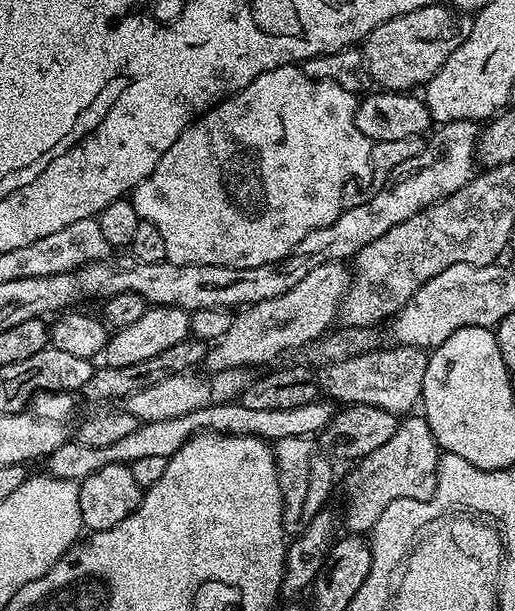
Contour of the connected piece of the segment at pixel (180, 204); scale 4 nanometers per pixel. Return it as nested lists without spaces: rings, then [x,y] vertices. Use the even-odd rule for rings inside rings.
[[[287,64],[278,66],[274,70],[266,70],[266,74],[258,74],[250,86],[225,96],[219,104],[208,109],[204,115],[199,116],[188,129],[182,133],[162,154],[158,166],[149,176],[143,180],[137,188],[132,189],[130,199],[134,210],[142,220],[151,222],[162,233],[162,239],[166,241],[166,260],[172,264],[190,266],[191,264],[213,264],[214,266],[234,266],[235,268],[249,268],[250,266],[266,266],[270,262],[278,262],[310,234],[310,230],[318,230],[322,226],[330,226],[342,209],[345,207],[344,191],[351,180],[371,181],[372,167],[370,166],[370,154],[373,142],[368,140],[358,126],[355,125],[355,114],[358,105],[357,93],[350,90],[342,90],[332,80],[315,80],[304,73],[303,67]]]

